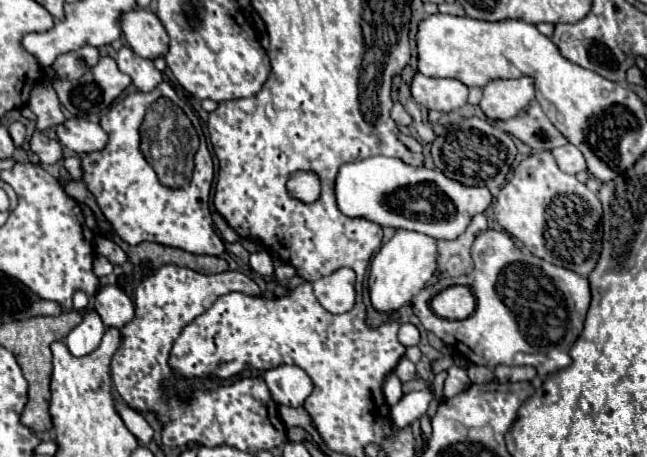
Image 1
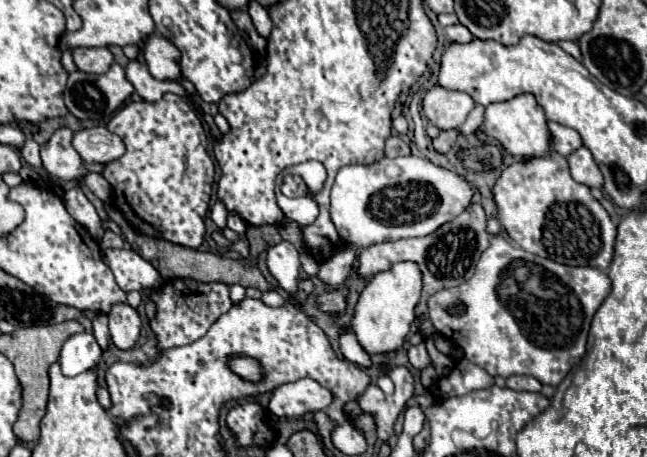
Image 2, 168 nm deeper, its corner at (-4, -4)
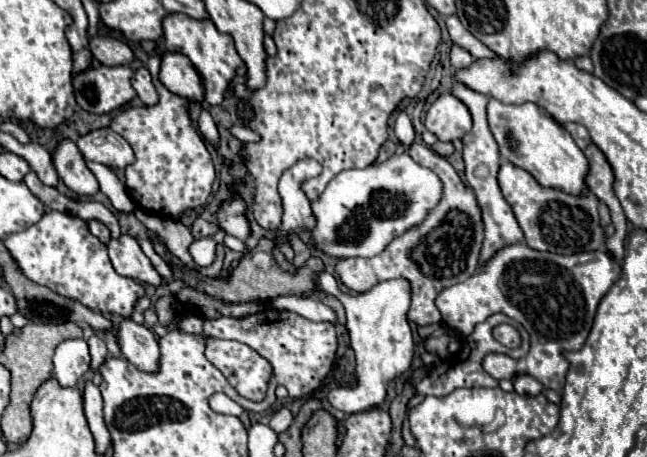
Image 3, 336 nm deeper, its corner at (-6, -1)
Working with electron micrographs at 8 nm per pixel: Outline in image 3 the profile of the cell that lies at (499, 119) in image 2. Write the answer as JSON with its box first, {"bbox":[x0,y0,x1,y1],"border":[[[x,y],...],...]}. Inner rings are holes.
{"bbox":[487,99,589,193],"border":[[[489,99],[487,105],[489,129],[499,145],[501,157],[509,163],[529,171],[543,187],[555,187],[565,193],[581,193],[585,187],[585,175],[589,171],[583,151],[575,145],[573,137],[559,125],[553,117],[547,115],[535,103],[505,105],[497,99]]]}

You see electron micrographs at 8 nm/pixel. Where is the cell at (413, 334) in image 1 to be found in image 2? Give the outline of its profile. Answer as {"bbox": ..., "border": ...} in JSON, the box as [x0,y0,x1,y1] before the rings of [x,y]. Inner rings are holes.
{"bbox":[355,202,489,344],"border":[[[471,202],[465,212],[461,212],[459,216],[455,216],[451,222],[443,224],[441,228],[437,228],[429,236],[423,236],[423,238],[405,238],[405,240],[393,240],[393,242],[381,242],[381,244],[365,248],[359,254],[355,272],[361,278],[365,278],[365,280],[373,278],[379,272],[389,270],[393,264],[403,262],[403,260],[415,262],[419,266],[421,276],[423,276],[421,278],[423,280],[423,292],[421,292],[421,300],[419,300],[419,304],[415,308],[415,314],[417,314],[417,318],[415,318],[417,332],[409,338],[411,344],[421,344],[425,340],[423,332],[419,330],[419,316],[427,314],[427,298],[433,296],[437,290],[459,286],[459,284],[467,282],[473,276],[477,260],[481,258],[481,254],[489,246],[489,234],[485,230],[485,222],[487,222],[487,218],[485,218],[485,212],[483,212],[481,204]]]}

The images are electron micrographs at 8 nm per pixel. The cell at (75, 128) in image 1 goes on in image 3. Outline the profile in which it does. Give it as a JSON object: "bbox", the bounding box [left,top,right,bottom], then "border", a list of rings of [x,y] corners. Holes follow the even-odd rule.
{"bbox":[77,127,135,167],"border":[[[111,127],[89,131],[77,139],[77,147],[87,161],[103,163],[107,167],[127,167],[135,161],[131,145]]]}

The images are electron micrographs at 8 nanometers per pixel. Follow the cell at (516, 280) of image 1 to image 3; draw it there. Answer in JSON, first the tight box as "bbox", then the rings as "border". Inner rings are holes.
{"bbox":[435,243,621,393],"border":[[[513,243],[481,263],[467,281],[443,289],[437,295],[435,305],[441,311],[443,323],[465,337],[473,333],[477,323],[483,323],[495,313],[503,313],[521,323],[531,337],[529,353],[521,359],[487,353],[483,369],[495,379],[513,379],[519,373],[527,373],[543,383],[543,387],[561,393],[569,369],[565,353],[581,349],[593,325],[593,315],[601,297],[619,275],[621,265],[613,261],[607,251],[589,251],[567,257],[535,251],[525,243]]]}

